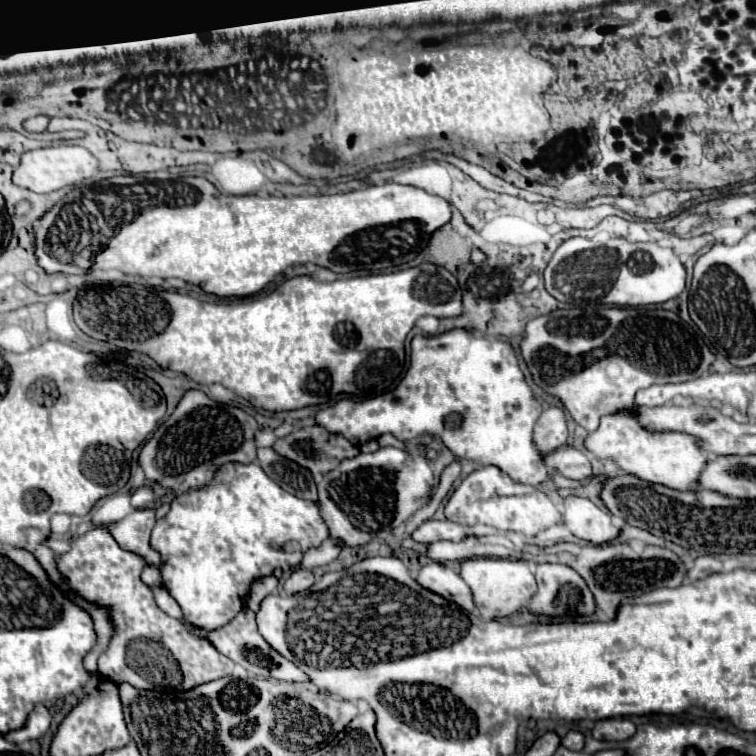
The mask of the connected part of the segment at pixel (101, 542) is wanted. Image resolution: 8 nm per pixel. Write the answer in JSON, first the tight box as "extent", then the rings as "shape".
{"extent":[58,524,234,690],"shape":[[[96,524],[92,530],[88,530],[82,536],[76,536],[70,540],[70,550],[62,556],[58,556],[58,572],[62,580],[70,586],[72,592],[82,596],[86,602],[96,604],[100,608],[106,608],[110,614],[110,620],[114,624],[114,634],[110,638],[108,648],[98,658],[98,672],[106,676],[108,680],[116,684],[130,684],[134,688],[148,688],[148,690],[160,690],[160,688],[172,688],[172,690],[192,690],[198,684],[212,682],[222,676],[230,676],[234,670],[234,662],[220,652],[212,648],[208,640],[194,638],[176,618],[170,618],[166,612],[158,608],[154,602],[152,588],[142,582],[140,574],[146,568],[146,560],[134,552],[126,552],[114,536],[110,536],[110,530],[104,524]]]}

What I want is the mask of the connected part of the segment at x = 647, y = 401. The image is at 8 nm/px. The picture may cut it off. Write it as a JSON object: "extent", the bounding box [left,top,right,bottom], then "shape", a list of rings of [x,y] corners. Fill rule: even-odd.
{"extent":[636,386,664,406],"shape":[[[650,386],[636,394],[636,406],[662,406],[664,404],[664,386]],[[654,388],[656,394],[654,394]]]}

